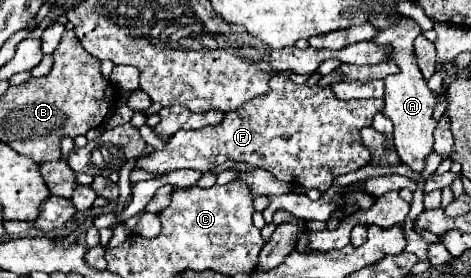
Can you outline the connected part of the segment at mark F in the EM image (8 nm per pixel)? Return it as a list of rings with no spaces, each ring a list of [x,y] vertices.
[[[275,73],[269,79],[267,93],[225,113],[221,123],[197,131],[177,131],[163,151],[141,157],[137,167],[151,173],[169,173],[173,169],[197,169],[205,173],[225,161],[239,161],[265,169],[279,181],[325,193],[337,177],[369,165],[371,153],[361,143],[359,133],[363,127],[371,127],[373,117],[383,111],[385,101],[343,101],[335,97],[329,85],[309,87],[291,83],[291,73]]]

